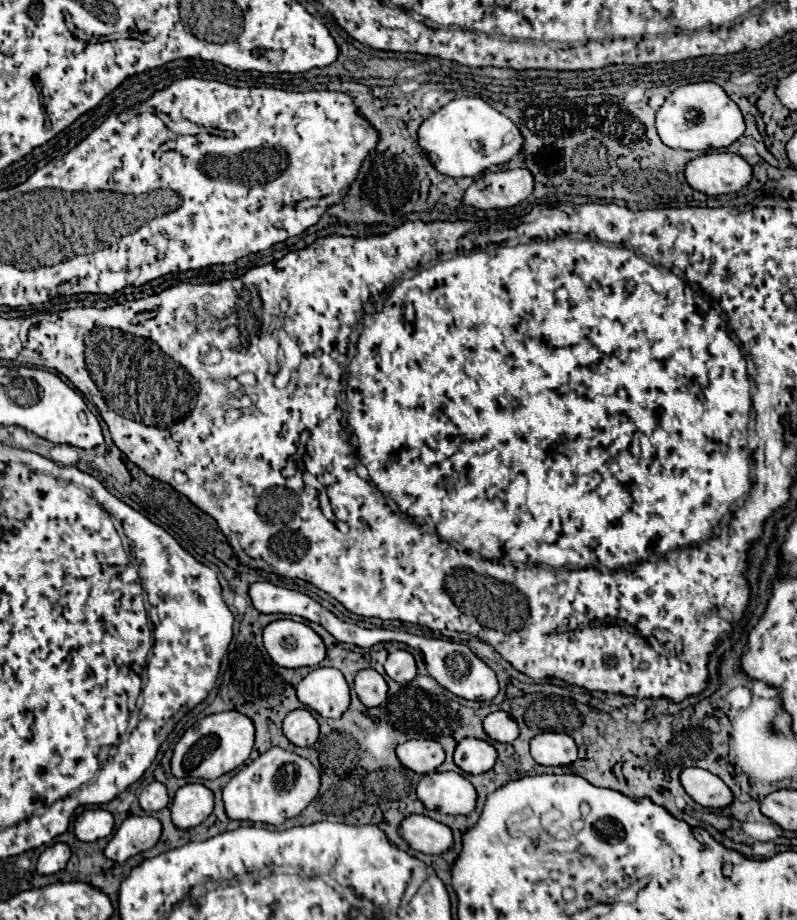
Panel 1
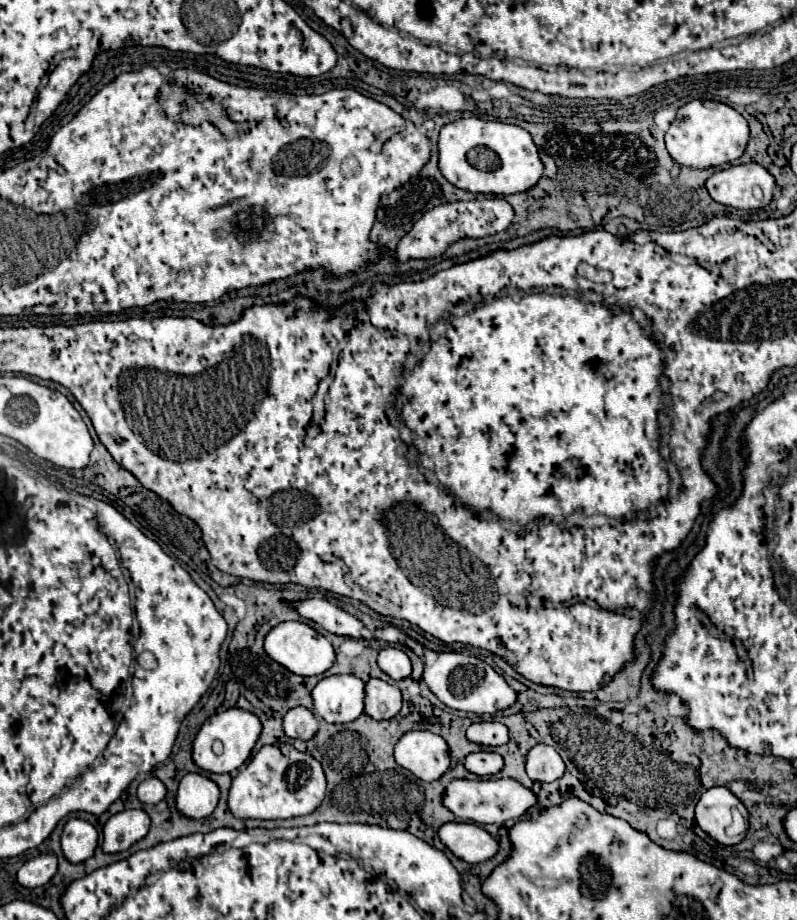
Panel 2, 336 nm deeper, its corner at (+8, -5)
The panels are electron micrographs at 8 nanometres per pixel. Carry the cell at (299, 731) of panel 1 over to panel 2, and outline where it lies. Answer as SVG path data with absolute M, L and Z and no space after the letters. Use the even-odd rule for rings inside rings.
M292 708L284 716L284 732L288 738L298 738L306 742L318 732L318 720L308 708Z

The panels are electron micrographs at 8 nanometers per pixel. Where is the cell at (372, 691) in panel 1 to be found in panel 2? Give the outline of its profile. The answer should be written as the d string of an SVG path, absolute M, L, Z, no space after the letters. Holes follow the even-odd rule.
M368 680L366 682L366 698L364 712L374 720L390 720L400 712L402 694L396 686L390 686L384 680Z

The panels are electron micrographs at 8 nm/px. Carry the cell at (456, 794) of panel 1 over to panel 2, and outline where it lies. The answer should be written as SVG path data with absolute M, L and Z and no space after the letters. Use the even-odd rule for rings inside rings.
M454 778L446 786L442 802L460 820L470 820L476 824L502 824L506 820L520 818L536 802L536 796L512 778L502 778L502 780L460 780L460 778Z

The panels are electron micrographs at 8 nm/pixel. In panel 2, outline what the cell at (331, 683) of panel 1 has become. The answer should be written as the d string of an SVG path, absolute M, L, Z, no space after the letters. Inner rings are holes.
M352 674L322 678L312 690L314 710L330 724L356 720L364 712L364 682Z

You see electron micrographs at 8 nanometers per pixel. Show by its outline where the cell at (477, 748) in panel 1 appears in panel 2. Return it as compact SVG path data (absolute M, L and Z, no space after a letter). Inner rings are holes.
M472 752L464 758L464 766L476 776L492 776L502 770L504 760L496 752Z

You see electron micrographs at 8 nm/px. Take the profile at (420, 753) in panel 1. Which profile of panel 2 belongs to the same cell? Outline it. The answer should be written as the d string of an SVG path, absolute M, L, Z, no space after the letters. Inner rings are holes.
M426 730L406 732L394 748L394 758L424 782L438 780L450 766L448 744L444 738Z

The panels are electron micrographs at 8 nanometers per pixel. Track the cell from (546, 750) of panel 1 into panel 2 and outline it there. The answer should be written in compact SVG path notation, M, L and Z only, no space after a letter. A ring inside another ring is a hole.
M536 744L526 756L526 772L536 782L554 782L564 774L564 762L552 746Z

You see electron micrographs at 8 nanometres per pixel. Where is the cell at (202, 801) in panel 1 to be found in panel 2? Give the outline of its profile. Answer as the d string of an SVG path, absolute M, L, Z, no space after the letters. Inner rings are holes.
M186 774L180 780L176 794L176 808L186 818L208 818L220 798L218 786L202 774Z

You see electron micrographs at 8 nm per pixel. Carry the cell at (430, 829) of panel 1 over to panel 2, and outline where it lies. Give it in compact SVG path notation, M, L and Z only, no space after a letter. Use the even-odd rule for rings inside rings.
M468 822L444 824L438 830L438 838L456 858L468 864L484 862L492 858L498 850L498 842L478 824L468 824Z

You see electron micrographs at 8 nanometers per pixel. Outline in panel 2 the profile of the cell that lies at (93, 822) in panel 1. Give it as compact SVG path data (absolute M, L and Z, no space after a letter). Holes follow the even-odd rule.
M70 818L62 830L62 852L68 862L78 864L94 854L98 844L98 830L80 818Z

